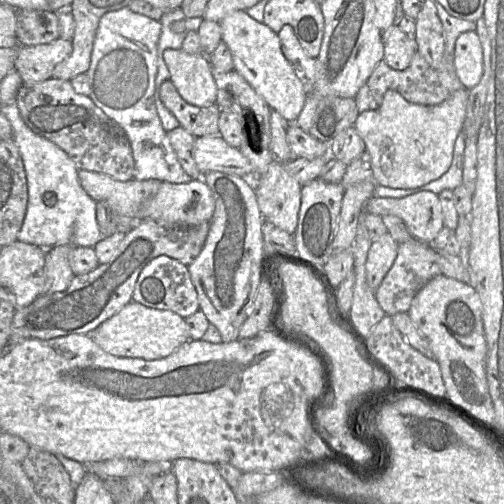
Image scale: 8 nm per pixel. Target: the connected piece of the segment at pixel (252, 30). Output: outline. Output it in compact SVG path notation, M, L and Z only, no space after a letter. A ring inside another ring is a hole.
M243 10L231 12L220 21L220 25L222 41L232 54L234 70L252 86L272 110L280 113L290 123L295 123L304 107L308 92L284 56L278 33Z

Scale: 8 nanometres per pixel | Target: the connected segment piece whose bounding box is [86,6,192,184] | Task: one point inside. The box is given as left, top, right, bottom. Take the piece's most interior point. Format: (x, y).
(124, 62)

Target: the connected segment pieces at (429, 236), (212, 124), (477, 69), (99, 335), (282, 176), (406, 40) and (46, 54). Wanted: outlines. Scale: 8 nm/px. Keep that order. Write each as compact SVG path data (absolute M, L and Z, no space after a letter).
M419 191L402 198L373 195L364 210L380 216L399 217L409 233L423 243L432 242L444 227L439 197L431 191Z
M170 79L161 84L160 99L180 126L194 137L219 133L218 119L221 110L216 103L203 107L187 103Z
M476 31L459 35L455 43L454 65L464 88L476 86L483 74L483 48Z
M131 301L90 334L91 339L105 352L121 358L158 360L172 354L190 340L185 319L169 311L146 307Z
M274 160L261 177L255 190L264 221L294 235L301 205L302 185L284 168L284 163Z
M393 24L386 33L383 60L395 70L406 69L417 51L414 37Z
M59 37L47 44L17 47L14 69L23 83L37 83L52 78L55 66L71 54L72 41Z

